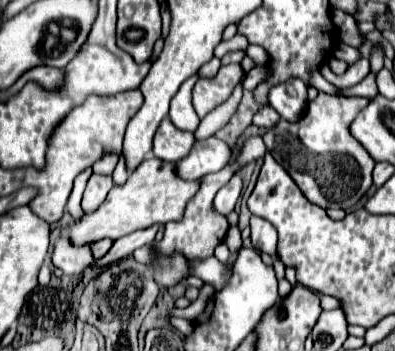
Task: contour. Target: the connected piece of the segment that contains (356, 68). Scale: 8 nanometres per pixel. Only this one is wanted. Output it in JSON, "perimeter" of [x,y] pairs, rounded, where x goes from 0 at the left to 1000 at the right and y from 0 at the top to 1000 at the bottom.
{"perimeter":[[[909,171],[909,177],[889,182],[868,217],[838,211],[830,182],[820,182],[813,191],[810,208],[825,228],[843,234],[843,239],[858,245],[858,251],[889,251],[889,245],[909,239],[909,234],[934,211],[934,199],[939,199],[939,194],[934,194],[934,171]]]}

